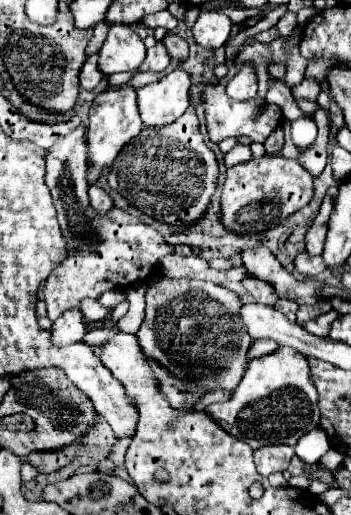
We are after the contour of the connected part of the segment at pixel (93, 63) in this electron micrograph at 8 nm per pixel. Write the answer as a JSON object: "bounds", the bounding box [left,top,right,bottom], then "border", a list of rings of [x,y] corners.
{"bounds":[79,54,103,90],"border":[[[97,54],[91,56],[89,60],[85,60],[85,64],[81,66],[81,72],[79,72],[79,80],[81,80],[81,88],[85,88],[85,90],[95,90],[101,84],[103,74],[97,68]]]}

